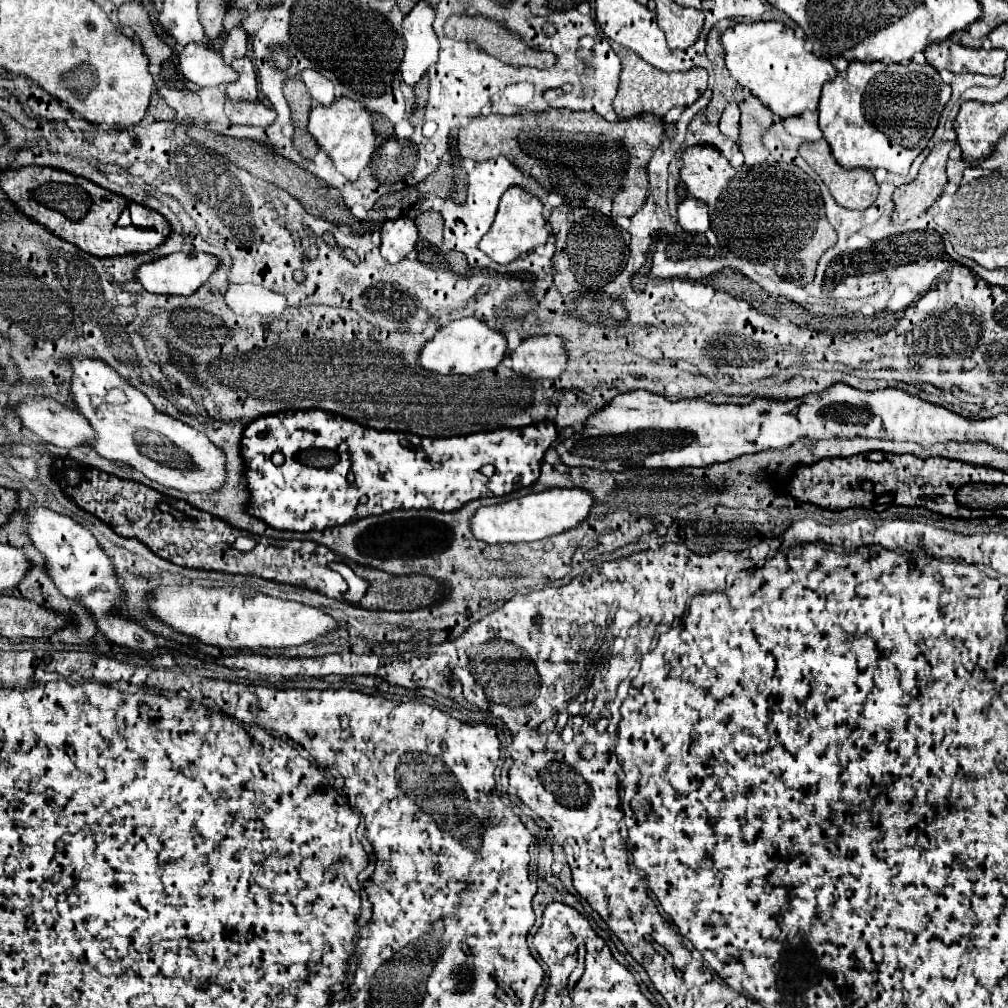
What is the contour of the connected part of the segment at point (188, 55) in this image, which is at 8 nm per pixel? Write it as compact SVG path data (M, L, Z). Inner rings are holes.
M185 45L179 55L179 69L199 87L215 87L235 81L233 67L225 65L221 55L207 45Z

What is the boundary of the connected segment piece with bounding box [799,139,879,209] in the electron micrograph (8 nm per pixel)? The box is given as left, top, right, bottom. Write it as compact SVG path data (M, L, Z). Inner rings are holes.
M819 139L819 141L813 141L813 143L803 143L799 147L801 151L801 157L815 169L815 173L823 179L823 183L827 185L827 189L831 191L831 195L835 197L835 201L845 207L845 209L867 209L879 195L879 185L873 177L871 171L867 169L843 169L835 157L829 153L829 143L825 139Z

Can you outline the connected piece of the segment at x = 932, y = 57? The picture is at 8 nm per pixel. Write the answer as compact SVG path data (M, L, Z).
M955 41L933 43L925 49L927 63L937 71L947 69L953 73L983 73L983 75L1001 75L1007 51L1003 49L973 49L959 45Z

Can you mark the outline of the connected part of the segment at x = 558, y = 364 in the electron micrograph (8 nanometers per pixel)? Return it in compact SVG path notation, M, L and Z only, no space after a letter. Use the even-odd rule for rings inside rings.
M559 335L527 337L511 351L513 371L531 379L553 379L567 369L567 349Z

